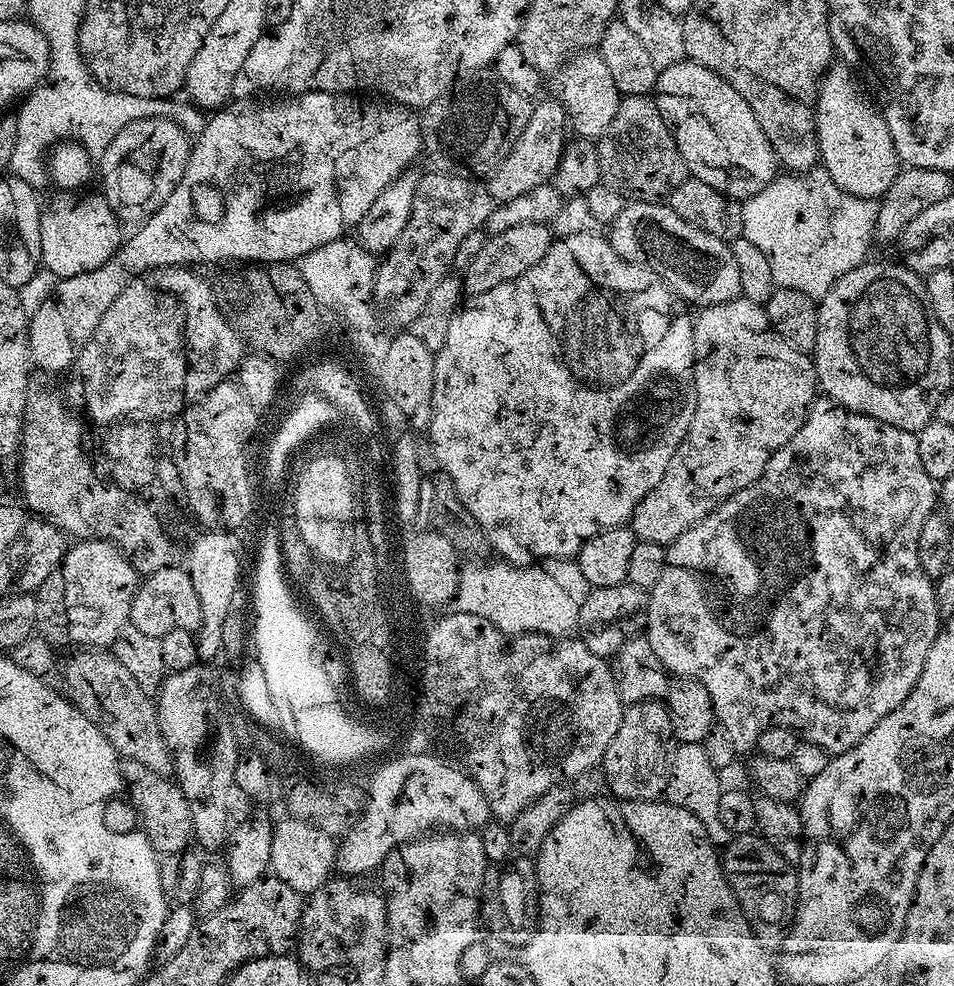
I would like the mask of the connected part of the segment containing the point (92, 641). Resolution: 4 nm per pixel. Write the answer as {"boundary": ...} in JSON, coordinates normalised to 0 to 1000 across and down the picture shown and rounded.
{"boundary":[[[88,546],[83,550],[77,551],[68,560],[65,570],[57,578],[57,582],[52,582],[52,586],[48,586],[48,590],[40,597],[38,610],[40,611],[40,630],[43,634],[47,633],[50,637],[56,637],[63,645],[68,645],[71,649],[77,649],[80,655],[113,655],[117,652],[116,649],[129,639],[130,633],[135,632],[138,624],[138,608],[145,595],[145,581],[142,573],[138,572],[137,567],[131,564],[129,557],[124,552],[117,551],[115,548],[106,548],[104,546]]]}

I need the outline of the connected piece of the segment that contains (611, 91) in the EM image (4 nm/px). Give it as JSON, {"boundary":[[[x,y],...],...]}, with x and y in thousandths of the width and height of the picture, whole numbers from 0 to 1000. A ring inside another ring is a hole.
{"boundary":[[[617,51],[605,53],[597,57],[578,78],[579,85],[583,88],[582,100],[591,106],[596,119],[603,123],[604,130],[609,139],[628,140],[644,124],[644,118],[648,116],[652,94],[639,75],[635,63],[631,63],[628,52]],[[605,122],[605,126],[604,126]]]}

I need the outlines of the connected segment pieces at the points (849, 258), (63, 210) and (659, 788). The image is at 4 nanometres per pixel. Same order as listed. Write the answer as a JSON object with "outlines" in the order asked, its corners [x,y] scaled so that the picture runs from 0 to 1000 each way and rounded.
{"outlines":[[[[863,168],[847,171],[838,176],[818,176],[808,183],[795,197],[779,204],[780,237],[782,242],[790,245],[807,266],[811,286],[819,292],[841,294],[845,299],[858,302],[868,297],[870,290],[883,278],[895,274],[907,267],[910,251],[916,247],[918,237],[917,202],[896,199],[883,193],[872,184],[868,171]]],[[[61,197],[55,204],[47,206],[43,214],[43,262],[45,271],[55,275],[61,282],[86,278],[107,270],[122,256],[128,246],[126,227],[117,210],[108,198],[84,200],[84,197]]],[[[672,710],[655,717],[648,744],[635,757],[631,778],[640,806],[655,811],[687,811],[696,807],[700,796],[700,776],[706,758],[704,729],[692,710]]]]}

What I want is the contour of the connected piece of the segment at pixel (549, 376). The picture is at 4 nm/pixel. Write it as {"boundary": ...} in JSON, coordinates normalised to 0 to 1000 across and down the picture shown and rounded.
{"boundary":[[[623,235],[597,237],[590,241],[580,242],[577,254],[572,254],[572,262],[568,262],[568,266],[556,270],[556,274],[551,274],[551,278],[543,278],[543,282],[535,282],[530,286],[526,286],[526,290],[518,290],[518,294],[509,294],[509,298],[491,300],[483,307],[482,311],[478,313],[477,318],[474,320],[474,326],[471,327],[470,334],[468,335],[468,347],[463,347],[463,351],[455,359],[457,366],[455,367],[453,426],[449,430],[447,441],[453,445],[453,454],[457,457],[457,467],[465,474],[464,482],[473,487],[474,494],[481,501],[484,515],[487,515],[503,530],[503,535],[507,539],[508,546],[528,563],[525,565],[529,569],[536,570],[541,574],[552,574],[559,571],[560,566],[593,568],[603,565],[612,551],[623,542],[627,542],[636,535],[648,535],[657,532],[661,528],[665,517],[672,505],[686,493],[690,493],[690,489],[698,477],[698,469],[702,469],[711,448],[717,443],[718,431],[722,430],[727,422],[729,409],[731,408],[731,394],[727,391],[726,375],[729,366],[725,363],[727,355],[727,347],[725,346],[726,322],[723,319],[723,316],[721,320],[720,314],[722,315],[718,305],[714,304],[697,288],[689,276],[682,276],[674,268],[662,268],[658,264],[654,264],[643,254],[642,248],[637,246],[632,238]]]}

